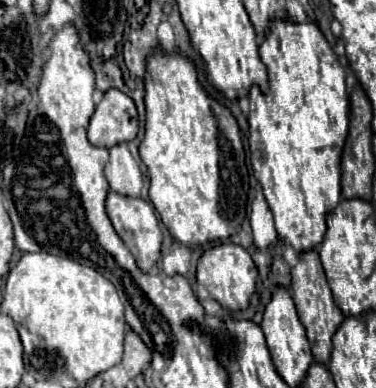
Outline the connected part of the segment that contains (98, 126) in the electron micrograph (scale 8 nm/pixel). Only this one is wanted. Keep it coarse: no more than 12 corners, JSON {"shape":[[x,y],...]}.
{"shape":[[116,88],[90,118],[98,148],[134,140],[138,112]]}

